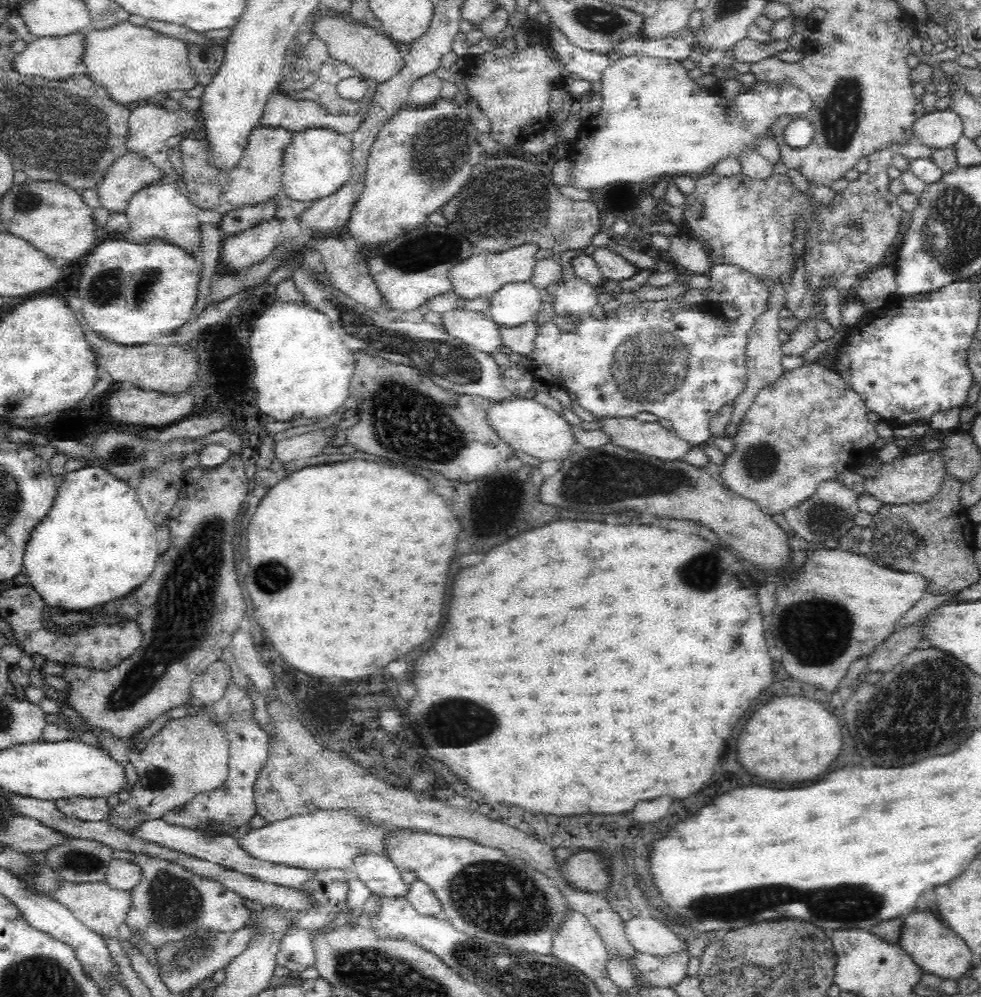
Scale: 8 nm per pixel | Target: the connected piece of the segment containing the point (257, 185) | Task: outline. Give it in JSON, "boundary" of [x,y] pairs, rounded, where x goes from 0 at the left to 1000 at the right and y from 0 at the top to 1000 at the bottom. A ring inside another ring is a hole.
{"boundary":[[[264,124],[257,130],[251,152],[243,168],[235,172],[218,172],[208,162],[208,140],[186,138],[178,144],[187,160],[187,181],[190,196],[198,207],[209,210],[219,210],[224,214],[249,206],[260,206],[271,203],[286,194],[286,179],[288,176],[288,158],[291,148],[298,142],[302,132],[297,129],[279,128]]]}

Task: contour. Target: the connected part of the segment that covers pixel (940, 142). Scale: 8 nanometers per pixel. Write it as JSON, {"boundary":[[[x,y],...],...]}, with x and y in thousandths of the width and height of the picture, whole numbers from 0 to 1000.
{"boundary":[[[969,108],[944,113],[933,122],[933,136],[950,148],[976,144],[983,132],[983,123]]]}

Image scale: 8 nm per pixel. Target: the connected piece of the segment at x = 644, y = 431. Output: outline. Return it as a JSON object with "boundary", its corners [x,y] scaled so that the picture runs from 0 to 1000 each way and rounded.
{"boundary":[[[628,418],[614,420],[613,423],[613,429],[621,436],[624,444],[674,462],[693,462],[706,448],[687,432],[675,428],[671,422],[652,424]]]}

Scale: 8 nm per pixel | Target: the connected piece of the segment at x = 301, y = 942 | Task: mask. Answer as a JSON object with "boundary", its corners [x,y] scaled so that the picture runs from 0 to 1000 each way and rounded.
{"boundary":[[[298,934],[287,942],[280,964],[299,977],[318,969],[318,950],[314,946],[314,934]]]}

